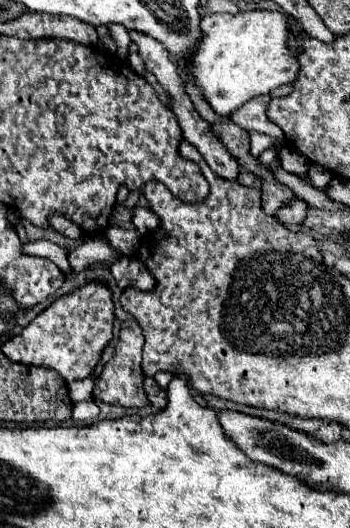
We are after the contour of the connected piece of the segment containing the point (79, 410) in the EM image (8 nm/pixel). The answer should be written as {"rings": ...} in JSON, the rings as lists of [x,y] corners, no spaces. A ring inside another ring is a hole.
{"rings":[[[89,400],[89,402],[79,402],[73,406],[73,420],[91,420],[99,414],[99,408]]]}

